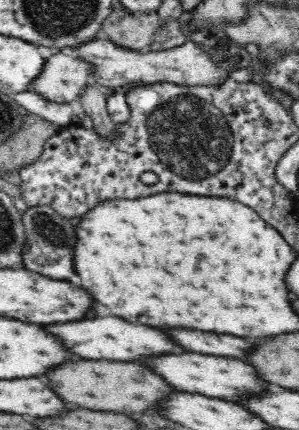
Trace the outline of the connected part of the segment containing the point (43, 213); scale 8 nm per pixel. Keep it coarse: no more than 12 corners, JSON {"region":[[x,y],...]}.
{"region":[[50,205],[27,208],[24,266],[76,274],[78,226]]}

